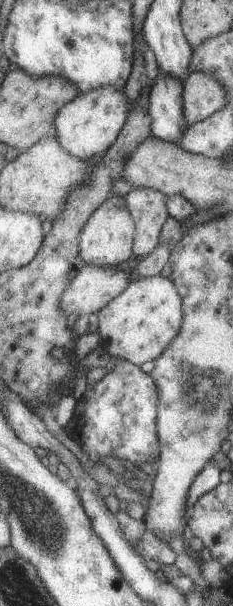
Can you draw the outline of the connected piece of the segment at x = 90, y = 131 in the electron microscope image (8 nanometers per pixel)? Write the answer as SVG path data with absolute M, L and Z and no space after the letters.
M99 87L80 93L57 112L54 119L56 137L68 154L90 163L92 156L102 156L113 145L126 124L128 113L129 102L126 93L118 87Z

